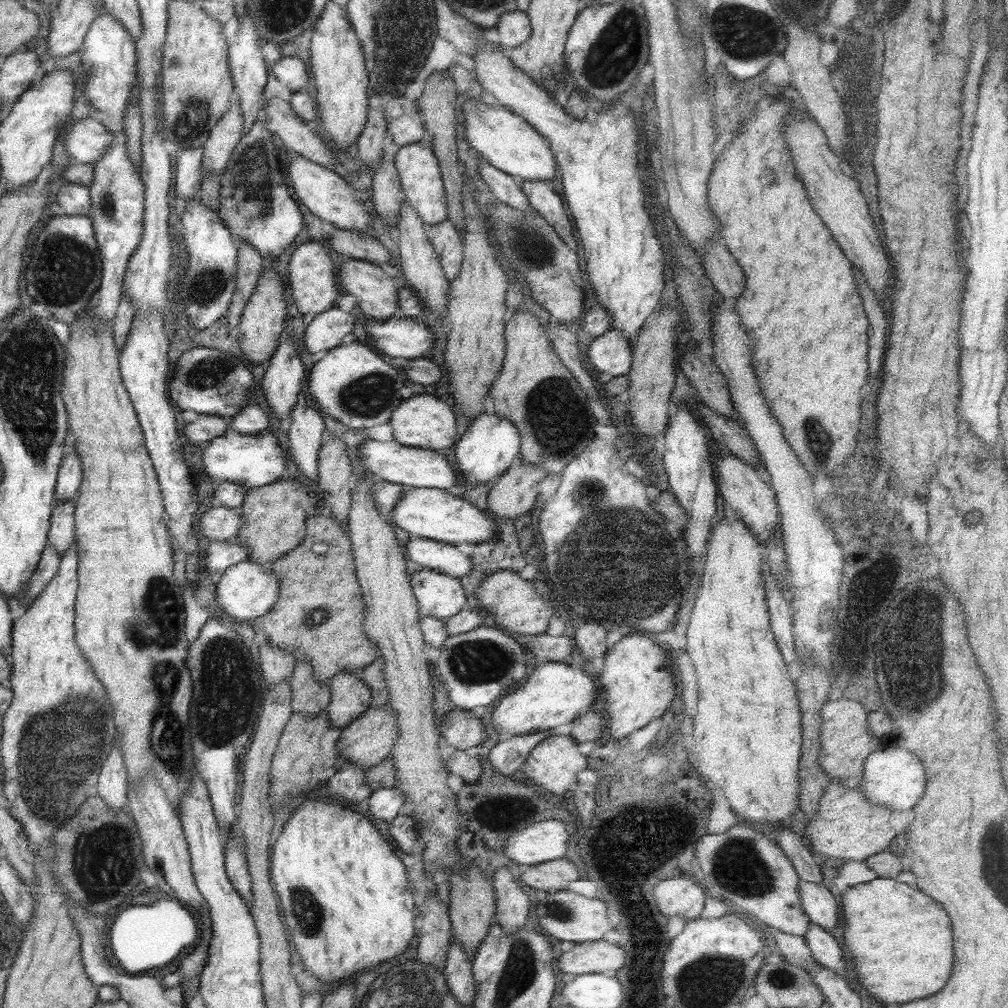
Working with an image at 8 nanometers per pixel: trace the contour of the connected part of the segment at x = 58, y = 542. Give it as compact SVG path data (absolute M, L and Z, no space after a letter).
M73 500L53 503L47 545L55 547L58 554L69 549L74 542Z

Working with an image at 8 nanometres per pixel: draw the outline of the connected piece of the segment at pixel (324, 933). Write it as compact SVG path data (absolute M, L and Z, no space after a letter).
M302 798L300 804L295 805L291 818L282 828L281 834L271 846L271 858L269 858L269 878L271 886L275 891L279 909L283 912L282 921L289 929L289 942L295 946L297 956L303 965L303 971L311 972L311 978L317 978L318 981L325 984L341 984L341 980L349 980L353 974L357 976L363 970L369 970L377 964L381 964L393 956L401 954L409 940L415 935L415 921L417 910L412 900L412 892L409 890L409 884L405 878L406 870L401 860L393 853L393 847L373 826L372 819L367 814L362 814L360 810L351 811L344 809L341 805L331 802L319 802L313 799Z

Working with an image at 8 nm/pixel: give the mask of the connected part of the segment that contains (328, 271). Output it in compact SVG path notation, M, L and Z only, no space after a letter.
M307 240L297 246L289 258L286 287L288 298L297 307L297 313L303 317L303 324L309 324L317 314L332 308L337 302L339 287L335 278L336 266L333 266L333 260L329 256L323 243Z

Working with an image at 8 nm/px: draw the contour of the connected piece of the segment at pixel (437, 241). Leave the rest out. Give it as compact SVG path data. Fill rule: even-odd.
M445 220L425 227L425 235L439 257L440 268L447 283L459 273L462 261L462 238L451 222Z

